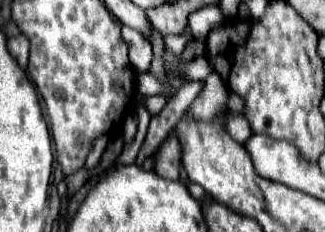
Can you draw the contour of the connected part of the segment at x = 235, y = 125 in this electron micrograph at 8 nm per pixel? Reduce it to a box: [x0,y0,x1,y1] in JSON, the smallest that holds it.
[225,113,253,144]

